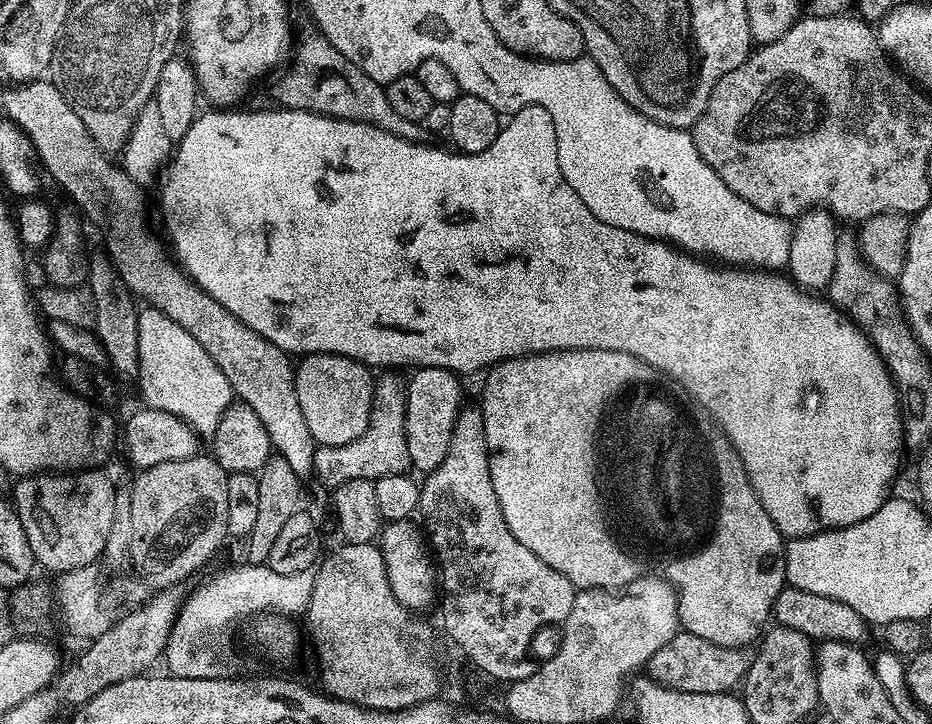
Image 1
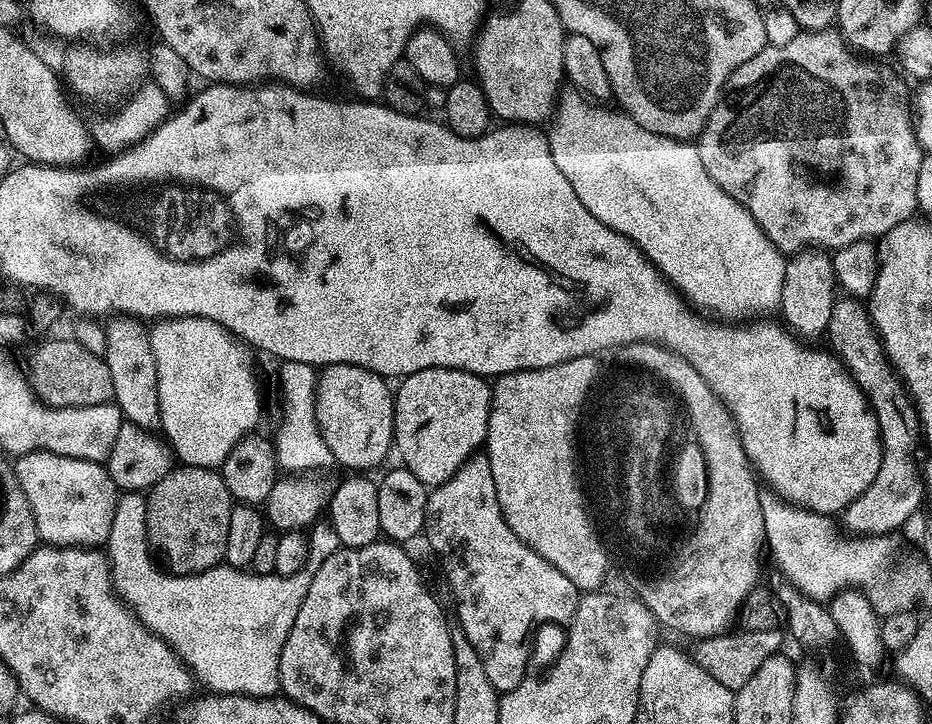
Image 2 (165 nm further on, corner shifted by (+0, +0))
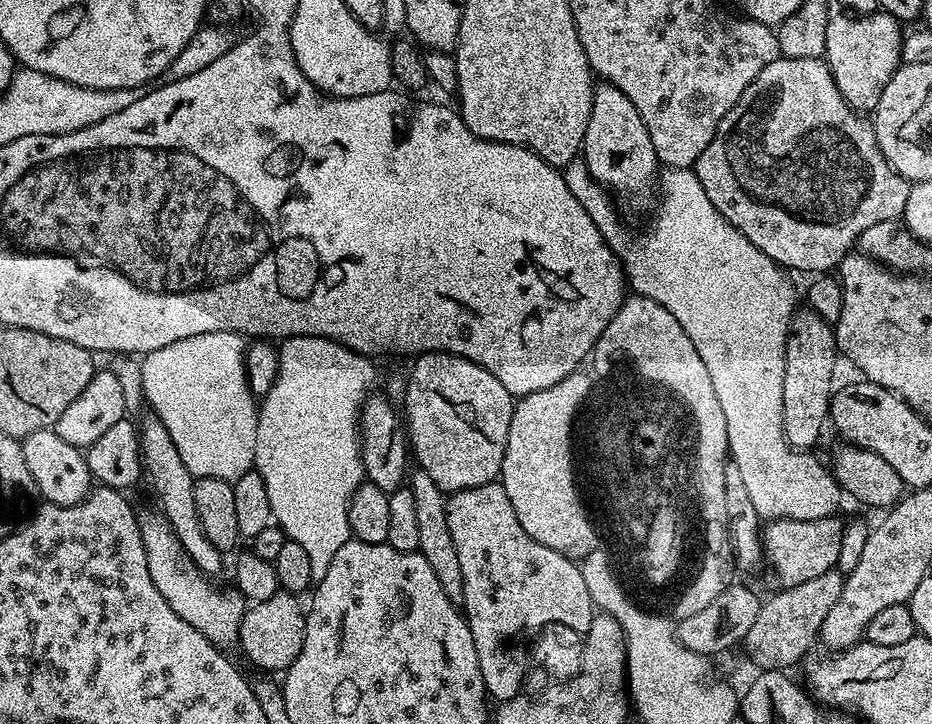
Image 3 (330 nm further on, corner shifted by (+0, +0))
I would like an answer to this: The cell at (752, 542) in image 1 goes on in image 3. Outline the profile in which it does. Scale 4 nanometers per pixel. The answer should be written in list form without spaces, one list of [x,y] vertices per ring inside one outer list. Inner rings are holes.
[[[635,294],[620,303],[620,309],[614,318],[610,318],[606,330],[602,330],[592,348],[590,364],[596,367],[595,375],[604,378],[611,373],[608,371],[612,364],[620,364],[623,360],[629,360],[636,367],[637,377],[660,385],[677,400],[692,404],[692,412],[696,412],[696,420],[700,420],[700,460],[696,460],[696,472],[700,475],[700,496],[704,496],[702,507],[706,514],[708,561],[704,563],[704,572],[700,572],[700,580],[692,584],[692,592],[688,592],[684,604],[680,604],[681,621],[710,606],[710,602],[714,602],[714,598],[718,598],[718,594],[722,594],[734,580],[732,535],[728,532],[726,514],[726,466],[730,462],[726,418],[722,415],[718,394],[714,394],[714,382],[710,382],[710,373],[706,371],[698,350],[694,350],[694,342],[690,342],[690,334],[682,330],[678,318],[674,318],[666,306],[658,306],[658,302]]]

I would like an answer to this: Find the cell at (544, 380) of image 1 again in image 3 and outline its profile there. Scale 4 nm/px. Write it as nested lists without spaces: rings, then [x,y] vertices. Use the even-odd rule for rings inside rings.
[[[584,370],[571,372],[562,382],[546,386],[534,394],[526,394],[515,401],[510,418],[510,434],[506,438],[506,454],[502,458],[499,483],[504,485],[506,498],[522,522],[522,530],[542,546],[558,550],[566,558],[580,562],[598,546],[584,524],[587,516],[580,516],[585,505],[572,496],[572,480],[568,480],[568,416],[580,404],[584,388],[593,377]]]

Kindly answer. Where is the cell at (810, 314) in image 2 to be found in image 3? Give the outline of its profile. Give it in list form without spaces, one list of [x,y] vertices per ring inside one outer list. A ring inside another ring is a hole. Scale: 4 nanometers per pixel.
[[[810,310],[803,311],[797,311],[792,317],[784,351],[786,370],[782,378],[782,430],[791,448],[812,450],[824,432],[824,424],[826,428],[830,420],[828,405],[832,403],[832,379],[836,376],[838,349],[833,325]]]

